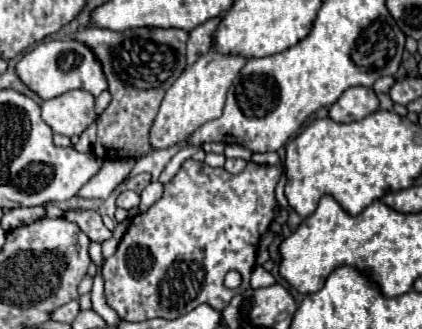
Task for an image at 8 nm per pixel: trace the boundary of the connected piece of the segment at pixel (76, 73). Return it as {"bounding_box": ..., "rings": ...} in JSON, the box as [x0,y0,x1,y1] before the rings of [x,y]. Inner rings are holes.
{"bounding_box":[16,39,106,99],"rings":[[[64,39],[64,41],[44,41],[38,43],[32,51],[28,51],[16,65],[16,73],[20,79],[42,99],[54,99],[66,91],[72,89],[84,89],[98,97],[102,91],[106,91],[106,79],[102,73],[102,67],[98,61],[94,61],[94,53],[86,49],[86,45]]]}

